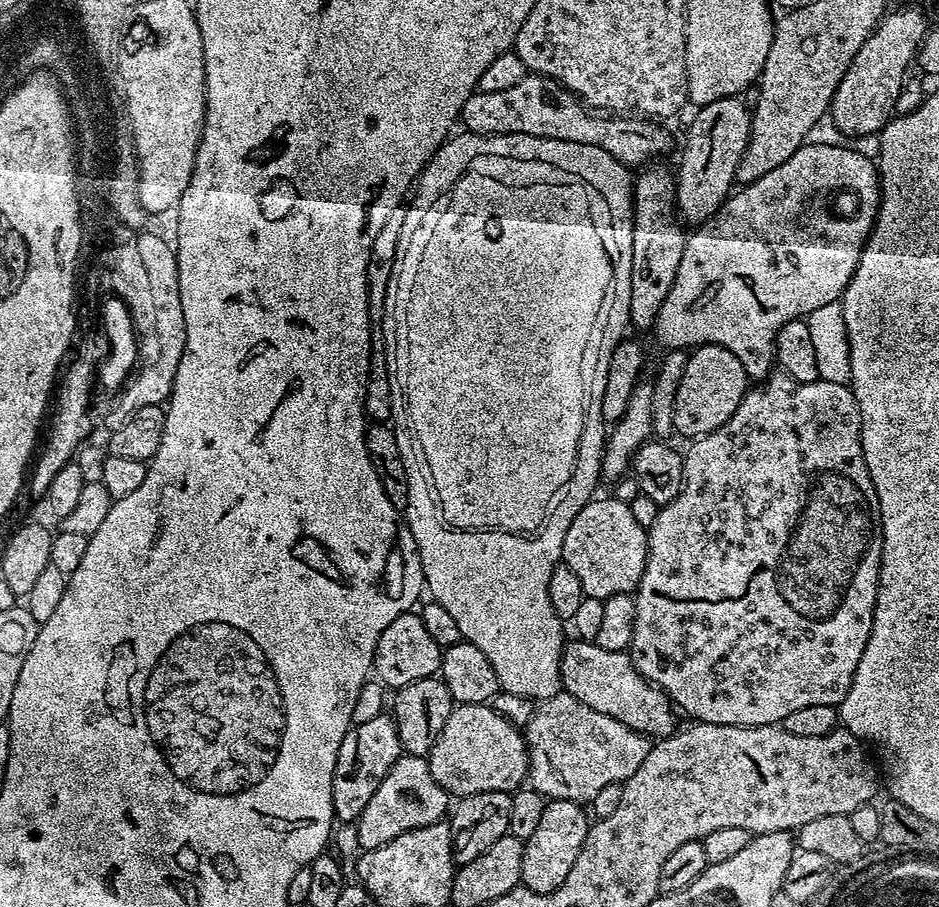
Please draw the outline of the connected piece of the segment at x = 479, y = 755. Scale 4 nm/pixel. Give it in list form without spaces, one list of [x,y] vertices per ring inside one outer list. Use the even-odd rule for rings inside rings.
[[[491,703],[456,704],[426,759],[434,782],[456,798],[486,790],[512,792],[529,779],[523,731],[495,712]]]

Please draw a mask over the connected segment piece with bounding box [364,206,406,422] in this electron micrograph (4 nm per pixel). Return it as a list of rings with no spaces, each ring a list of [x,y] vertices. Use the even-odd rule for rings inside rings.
[[[401,206],[386,218],[386,226],[378,230],[378,238],[374,238],[374,246],[370,250],[370,262],[366,266],[366,282],[368,283],[368,309],[370,310],[370,322],[372,323],[372,357],[370,366],[372,371],[368,374],[368,381],[364,387],[364,414],[372,422],[391,421],[394,411],[392,404],[392,388],[394,392],[394,380],[388,376],[388,356],[384,353],[384,307],[390,304],[390,289],[394,284],[394,269],[396,266],[396,254],[400,251],[400,245],[406,231],[406,207]]]

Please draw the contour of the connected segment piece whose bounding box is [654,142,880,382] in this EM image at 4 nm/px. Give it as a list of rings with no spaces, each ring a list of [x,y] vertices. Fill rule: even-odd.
[[[805,143],[782,166],[774,166],[770,174],[762,174],[753,184],[743,185],[739,190],[733,191],[728,201],[722,205],[719,212],[712,216],[704,224],[695,229],[696,232],[687,237],[682,250],[682,262],[678,266],[678,278],[674,278],[674,286],[670,286],[670,294],[666,296],[666,302],[662,304],[662,310],[658,312],[658,318],[654,325],[656,340],[661,344],[661,349],[671,350],[682,348],[691,350],[699,348],[701,344],[717,344],[742,362],[749,381],[763,382],[774,371],[774,357],[776,355],[776,335],[778,330],[786,322],[794,322],[801,318],[807,318],[814,310],[821,306],[830,306],[837,303],[843,297],[846,286],[858,266],[858,262],[864,253],[864,247],[868,245],[868,237],[872,235],[872,229],[876,226],[876,215],[880,210],[880,174],[875,159],[863,156],[852,148],[843,148],[840,144],[812,144]]]

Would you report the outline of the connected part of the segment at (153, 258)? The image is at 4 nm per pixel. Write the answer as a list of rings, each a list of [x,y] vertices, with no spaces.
[[[145,230],[137,235],[140,250],[143,252],[145,268],[151,276],[153,295],[156,302],[156,317],[159,317],[160,342],[164,348],[156,368],[148,368],[144,376],[140,376],[140,384],[128,386],[128,396],[120,400],[120,408],[112,412],[112,416],[102,416],[102,420],[112,420],[109,433],[118,430],[134,410],[142,410],[142,406],[151,404],[163,405],[172,394],[172,383],[178,374],[178,362],[182,362],[182,354],[186,350],[186,322],[182,318],[182,294],[178,294],[178,258],[176,249],[160,236],[155,236],[154,231]]]

